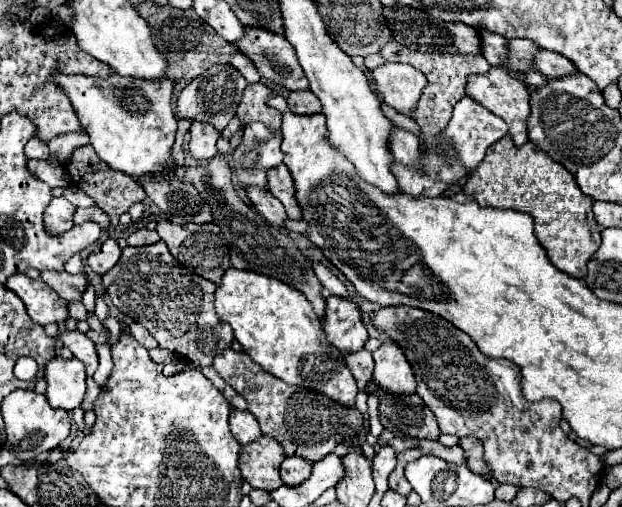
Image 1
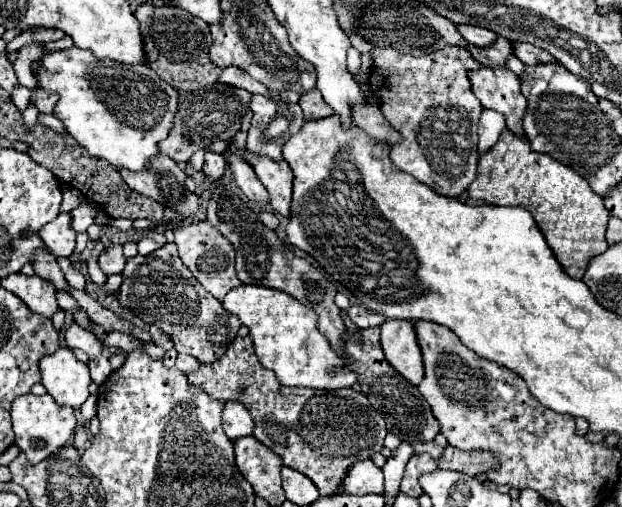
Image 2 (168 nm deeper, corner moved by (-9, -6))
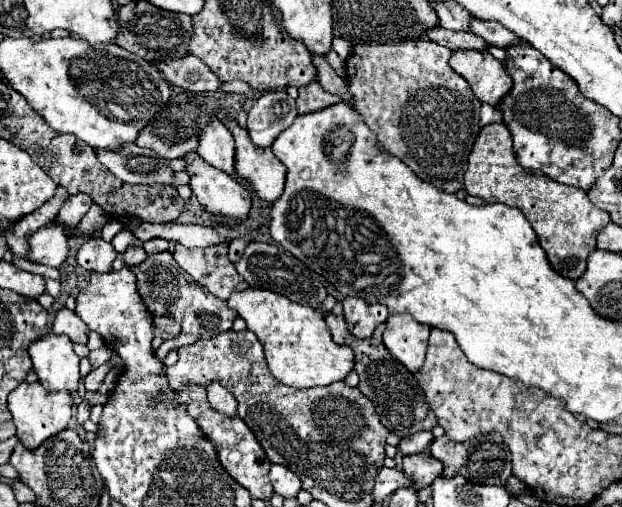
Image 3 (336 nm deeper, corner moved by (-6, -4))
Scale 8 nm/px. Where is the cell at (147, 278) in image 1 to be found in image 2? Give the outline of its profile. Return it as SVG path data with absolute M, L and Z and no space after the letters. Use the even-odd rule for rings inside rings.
M165 244L149 256L129 258L123 270L123 284L117 292L117 300L145 324L155 324L159 330L171 336L179 354L191 354L201 364L213 364L235 340L241 320L237 316L227 316L223 304L203 290L175 250L175 244Z

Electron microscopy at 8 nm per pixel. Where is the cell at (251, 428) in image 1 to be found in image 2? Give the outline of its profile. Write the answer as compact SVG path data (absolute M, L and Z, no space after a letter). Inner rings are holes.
M225 402L223 408L223 430L231 440L243 438L243 436L251 436L255 422L251 418L251 414L239 404L239 402Z

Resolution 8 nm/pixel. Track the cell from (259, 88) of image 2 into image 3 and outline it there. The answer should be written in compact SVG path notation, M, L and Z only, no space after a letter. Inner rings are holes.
M196 56L162 60L162 62L156 62L156 66L170 84L190 92L216 92L222 84L208 70L208 66Z

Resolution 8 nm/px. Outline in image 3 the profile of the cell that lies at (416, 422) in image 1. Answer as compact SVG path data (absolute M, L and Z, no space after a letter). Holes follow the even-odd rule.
M328 314L326 318L326 324L332 332L332 338L336 344L346 344L354 350L354 372L358 372L360 376L360 392L366 396L366 398L374 398L374 404L376 404L376 414L380 416L382 424L398 434L398 436L408 436L408 434L414 434L414 432L422 432L422 430L432 430L438 420L434 416L434 412L430 410L428 402L424 400L424 394L420 392L420 386L416 384L416 378L414 374L402 366L390 352L388 348L384 346L382 342L382 332L384 332L384 324L380 328L376 328L372 340L356 340L348 328L346 328L346 320L344 316L334 316L334 314Z

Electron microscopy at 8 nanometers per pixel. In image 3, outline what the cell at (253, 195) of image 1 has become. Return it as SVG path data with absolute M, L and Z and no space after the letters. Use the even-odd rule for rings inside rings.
M212 116L202 128L196 152L208 164L224 172L234 172L234 140L228 128L216 116Z

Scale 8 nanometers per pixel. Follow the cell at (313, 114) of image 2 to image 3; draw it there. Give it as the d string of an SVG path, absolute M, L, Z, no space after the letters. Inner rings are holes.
M316 80L310 82L308 86L300 88L300 94L296 98L298 104L298 114L308 114L308 112L318 112L322 108L328 108L336 102L342 102L340 96L326 92Z

